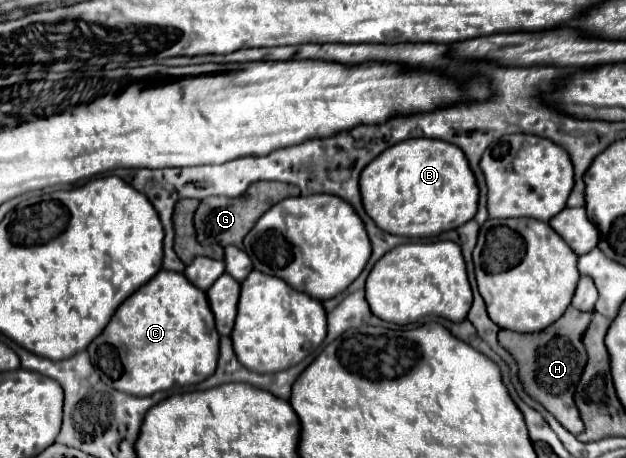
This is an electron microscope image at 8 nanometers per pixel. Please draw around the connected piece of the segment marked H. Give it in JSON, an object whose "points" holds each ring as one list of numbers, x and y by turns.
{"points":[[569,307,559,321,549,325,547,329,539,333,515,333,509,329,499,331,499,343,517,359,519,363,519,379,525,387,525,391,539,401,559,423,571,431,573,435,579,435,583,431,583,421,579,417,579,411,573,401,575,387,583,375,583,367,587,365,587,351,583,347,583,333,587,331,591,323,593,311,579,311,575,307]]}

